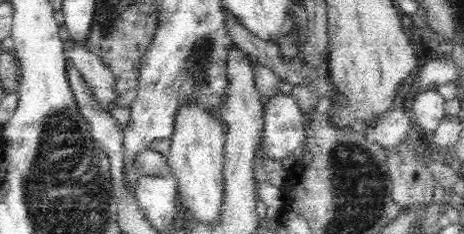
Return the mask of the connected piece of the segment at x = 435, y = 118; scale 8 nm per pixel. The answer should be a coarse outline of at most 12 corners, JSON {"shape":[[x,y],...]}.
{"shape":[[423,90],[407,102],[413,122],[435,132],[445,112],[437,90]]}

